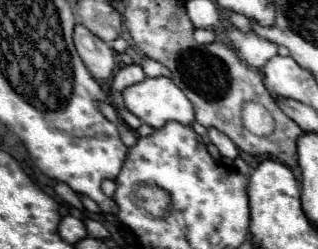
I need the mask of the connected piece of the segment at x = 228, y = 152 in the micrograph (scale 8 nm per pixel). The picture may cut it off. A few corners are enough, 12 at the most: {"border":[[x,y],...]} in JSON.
{"border":[[210,127],[206,135],[224,157],[236,159],[238,147],[222,131]]}

